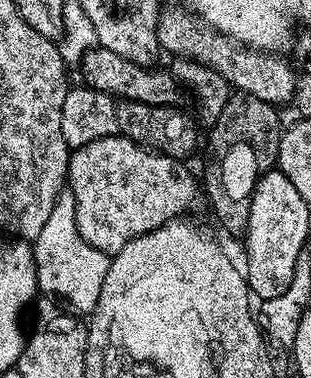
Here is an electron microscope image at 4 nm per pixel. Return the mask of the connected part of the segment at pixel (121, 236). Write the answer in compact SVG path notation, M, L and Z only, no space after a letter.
M108 135L99 141L76 148L69 156L69 178L67 189L75 197L75 221L79 225L79 237L95 249L110 257L117 254L135 237L151 233L169 223L172 219L184 216L185 210L199 195L199 183L193 180L184 162L149 151L138 143L126 139L124 135Z

